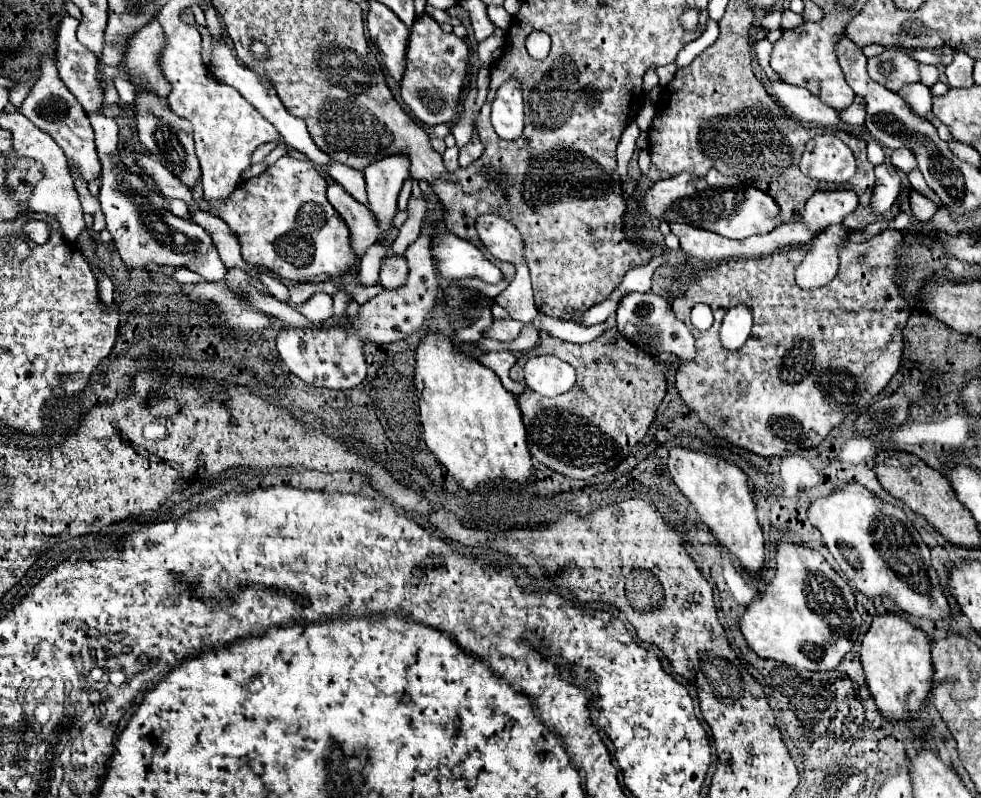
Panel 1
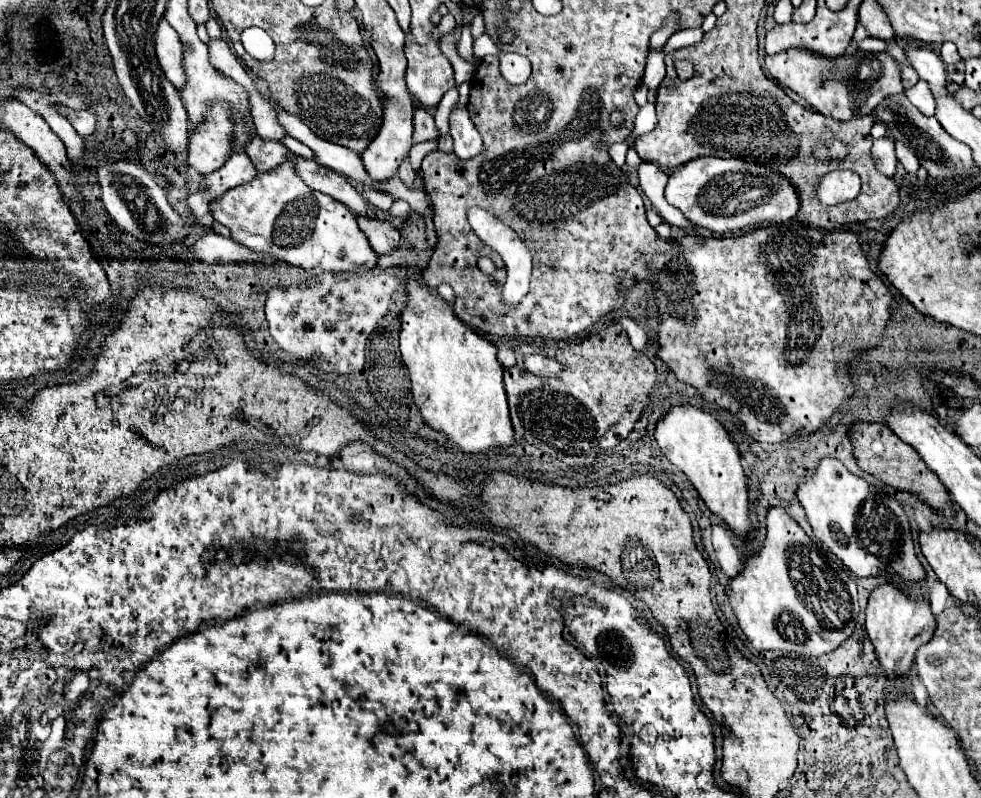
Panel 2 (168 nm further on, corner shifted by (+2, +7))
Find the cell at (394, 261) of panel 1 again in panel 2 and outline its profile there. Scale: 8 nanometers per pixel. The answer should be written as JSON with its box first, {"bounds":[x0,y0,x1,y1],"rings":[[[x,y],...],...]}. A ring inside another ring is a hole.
{"bounds":[358,217,400,255],"rings":[[[358,217],[358,225],[364,231],[366,239],[370,241],[372,249],[376,251],[376,255],[390,255],[392,251],[396,251],[396,247],[400,245],[400,231],[396,227],[392,227],[386,221],[380,219],[372,219],[372,223],[368,223],[368,219],[360,219]]]}

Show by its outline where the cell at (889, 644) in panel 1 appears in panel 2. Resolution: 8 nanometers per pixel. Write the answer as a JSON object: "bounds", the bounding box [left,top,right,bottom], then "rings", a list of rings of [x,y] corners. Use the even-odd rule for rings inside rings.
{"bounds":[866,583,936,679],"rings":[[[890,583],[880,585],[872,591],[866,607],[866,633],[888,679],[900,679],[908,675],[910,667],[914,665],[916,651],[932,639],[934,627],[936,621],[930,611],[930,603],[912,601]]]}

